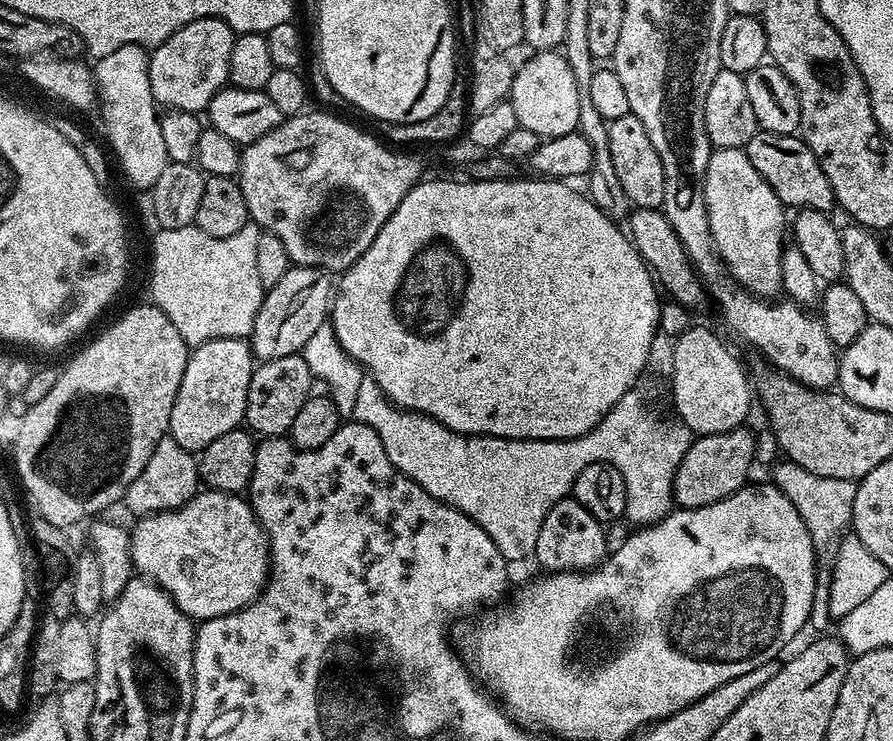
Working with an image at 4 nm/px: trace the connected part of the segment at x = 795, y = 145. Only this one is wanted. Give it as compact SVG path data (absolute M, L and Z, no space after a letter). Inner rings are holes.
M758 130L754 138L750 138L746 151L750 162L754 162L754 170L758 170L762 178L766 178L770 190L774 190L781 204L789 209L809 208L831 213L837 207L830 178L822 174L822 166L818 166L818 158L814 158L810 146L806 146L799 135L787 136Z

